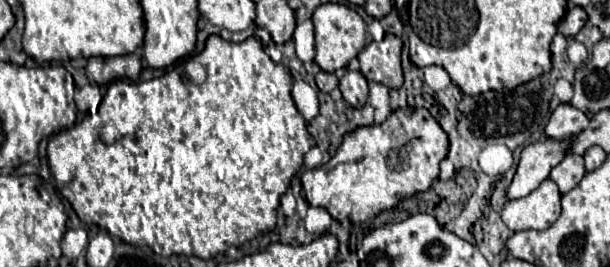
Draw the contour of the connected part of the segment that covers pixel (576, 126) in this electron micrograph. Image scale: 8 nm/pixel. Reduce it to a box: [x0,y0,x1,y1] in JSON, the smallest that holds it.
[545,104,589,138]

